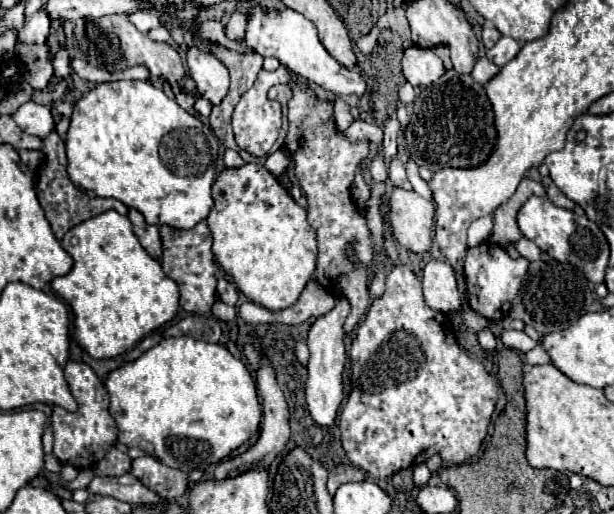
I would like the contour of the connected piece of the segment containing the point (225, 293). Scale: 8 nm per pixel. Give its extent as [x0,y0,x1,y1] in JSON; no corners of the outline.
[218,279,238,305]

